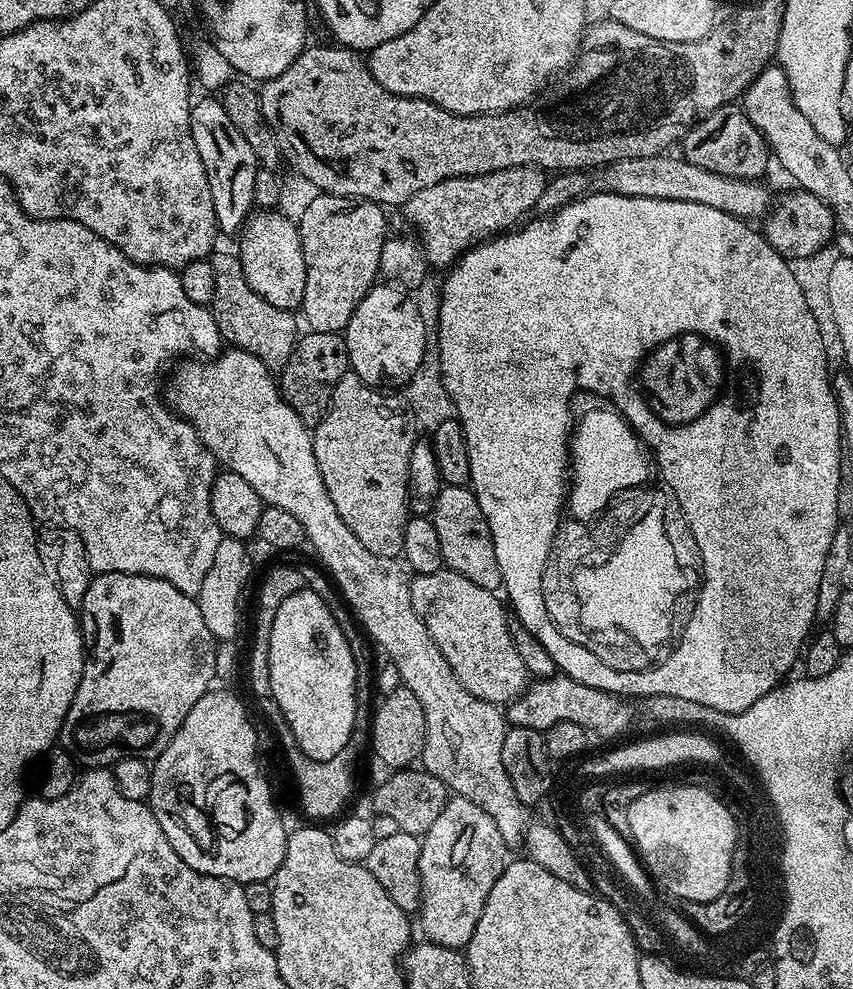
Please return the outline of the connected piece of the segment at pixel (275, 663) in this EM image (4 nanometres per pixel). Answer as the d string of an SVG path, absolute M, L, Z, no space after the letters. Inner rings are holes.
M301 586L274 614L269 644L270 690L278 702L284 720L296 739L299 751L311 760L329 760L350 742L350 734L356 729L356 663L352 645L342 634L325 602L305 586Z

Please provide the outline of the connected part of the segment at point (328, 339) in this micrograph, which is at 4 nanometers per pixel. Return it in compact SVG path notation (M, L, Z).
M305 331L297 339L294 346L294 354L290 354L290 362L279 369L278 383L280 393L285 402L298 414L298 418L306 425L315 426L320 423L325 412L328 411L328 403L332 401L334 386L349 371L348 351L343 335L339 332L313 332Z

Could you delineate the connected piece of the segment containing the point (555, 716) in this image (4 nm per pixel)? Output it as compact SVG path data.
M563 674L536 678L528 687L507 705L506 720L514 728L533 728L539 732L547 732L550 726L558 722L578 722L578 726L587 728L589 733L605 736L612 740L620 736L632 724L632 708L623 696L615 696L613 692L603 692L590 686L582 686L582 682L574 682L574 678Z

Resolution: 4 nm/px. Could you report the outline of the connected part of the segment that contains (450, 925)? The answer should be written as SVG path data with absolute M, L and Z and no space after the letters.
M453 795L446 801L440 816L422 837L419 852L420 926L427 941L436 945L462 950L473 937L474 927L490 890L508 865L508 847L494 820L480 806L461 796Z

